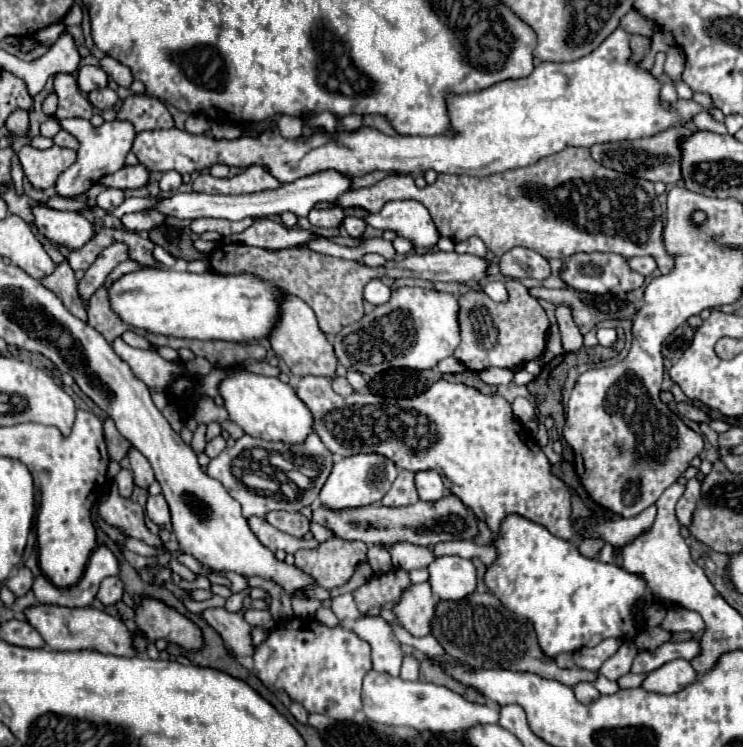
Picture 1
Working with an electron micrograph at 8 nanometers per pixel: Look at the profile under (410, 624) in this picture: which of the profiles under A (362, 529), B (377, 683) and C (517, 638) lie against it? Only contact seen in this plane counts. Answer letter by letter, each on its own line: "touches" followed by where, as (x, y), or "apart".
A: apart
B: apart
C: touches (433, 616)

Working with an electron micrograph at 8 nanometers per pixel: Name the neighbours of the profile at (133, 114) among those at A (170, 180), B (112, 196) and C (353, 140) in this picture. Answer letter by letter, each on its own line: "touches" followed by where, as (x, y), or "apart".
A: apart
B: apart
C: touches (155, 129)

